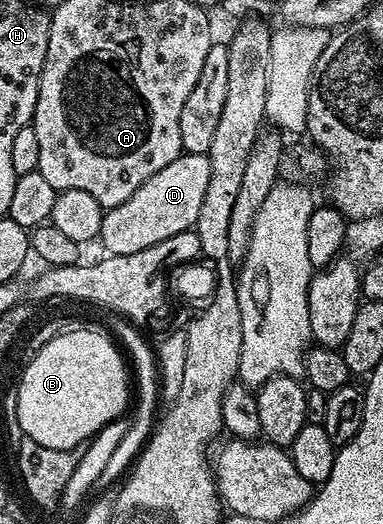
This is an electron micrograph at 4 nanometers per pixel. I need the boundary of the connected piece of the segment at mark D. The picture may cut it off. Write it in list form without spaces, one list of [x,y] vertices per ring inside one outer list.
[[[187,152],[177,156],[164,166],[164,170],[156,170],[156,174],[152,174],[128,202],[105,209],[98,231],[100,244],[112,256],[136,254],[136,250],[148,250],[148,246],[156,246],[156,242],[164,242],[164,238],[191,231],[203,205],[204,194],[208,193],[211,176],[212,166],[207,155]]]

